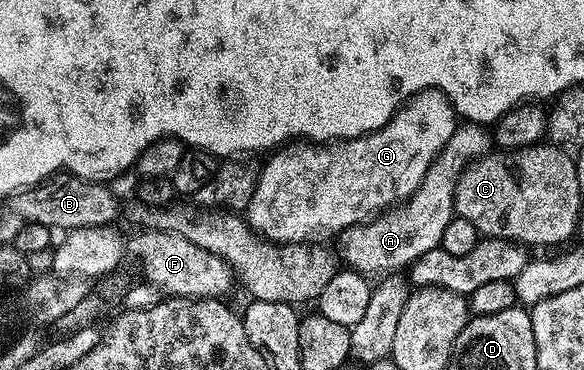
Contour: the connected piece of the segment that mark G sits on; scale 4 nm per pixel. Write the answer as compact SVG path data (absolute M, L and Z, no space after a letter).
M423 89L421 93L414 94L401 105L400 110L389 119L387 125L382 126L378 131L367 133L361 137L349 137L347 139L330 140L327 143L288 143L283 147L277 148L271 154L272 157L264 165L264 170L259 170L256 178L256 190L253 197L249 200L246 210L246 220L253 229L261 236L268 238L270 241L279 241L281 243L308 243L319 233L336 233L343 234L344 230L353 227L359 227L369 219L376 216L377 213L391 208L393 205L399 205L402 201L407 201L412 192L420 186L422 179L426 175L426 171L430 167L430 163L442 151L442 147L446 147L446 139L450 139L450 135L454 135L458 124L458 114L456 109L450 103L450 99L441 89Z

